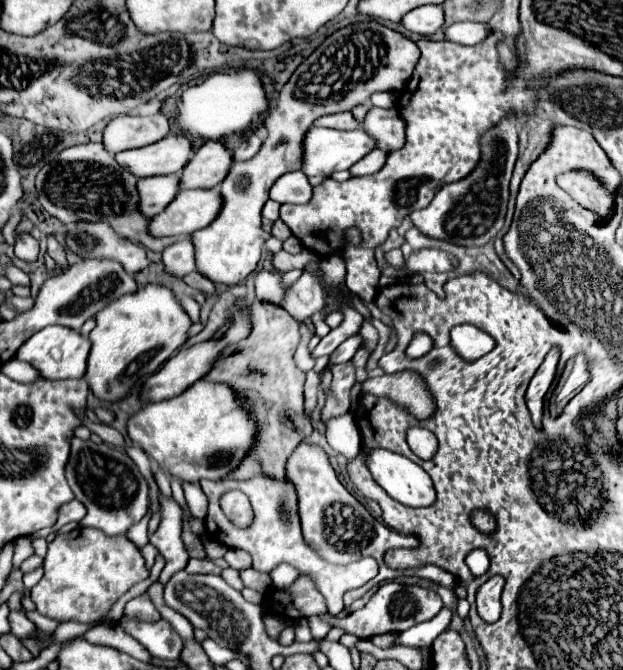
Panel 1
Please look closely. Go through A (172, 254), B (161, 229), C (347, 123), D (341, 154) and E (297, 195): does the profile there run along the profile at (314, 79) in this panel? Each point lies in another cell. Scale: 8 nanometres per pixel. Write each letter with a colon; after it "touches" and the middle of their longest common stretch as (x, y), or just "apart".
A: touches (194, 252)
B: touches (215, 216)
C: touches (331, 113)
D: touches (301, 147)
E: touches (278, 177)

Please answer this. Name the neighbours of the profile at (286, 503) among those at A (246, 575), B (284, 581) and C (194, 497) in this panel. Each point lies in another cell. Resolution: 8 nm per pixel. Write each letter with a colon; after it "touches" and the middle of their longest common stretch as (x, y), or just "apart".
A: touches (259, 570)
B: touches (289, 565)
C: touches (206, 498)

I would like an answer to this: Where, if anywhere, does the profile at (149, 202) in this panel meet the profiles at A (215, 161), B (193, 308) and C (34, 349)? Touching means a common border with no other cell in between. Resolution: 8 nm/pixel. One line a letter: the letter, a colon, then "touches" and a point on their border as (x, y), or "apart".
A: touches (178, 182)
B: apart
C: apart

